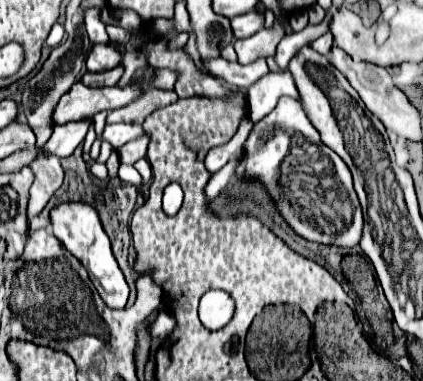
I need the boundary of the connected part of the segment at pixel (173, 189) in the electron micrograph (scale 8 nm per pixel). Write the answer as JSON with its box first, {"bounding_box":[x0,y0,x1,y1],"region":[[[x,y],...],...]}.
{"bounding_box":[162,182,183,216],"region":[[[177,182],[169,184],[163,191],[162,208],[169,216],[177,214],[182,206],[183,192]]]}

